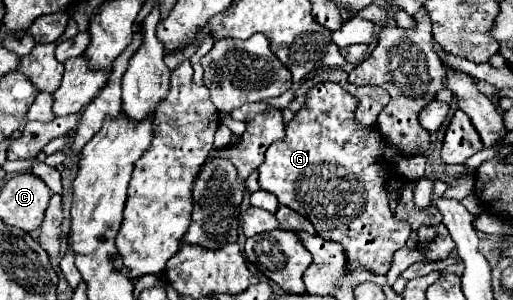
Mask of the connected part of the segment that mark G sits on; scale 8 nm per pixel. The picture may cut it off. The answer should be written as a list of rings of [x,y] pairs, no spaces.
[[[321,82],[309,90],[307,104],[287,124],[285,138],[273,142],[267,148],[265,162],[261,164],[259,186],[265,192],[275,194],[279,204],[289,206],[291,210],[309,218],[321,238],[341,244],[347,258],[347,272],[365,268],[373,274],[387,274],[391,258],[399,248],[405,246],[411,234],[411,226],[409,222],[397,220],[389,208],[381,166],[377,164],[377,160],[383,156],[383,138],[375,130],[363,130],[363,126],[353,120],[355,108],[357,98],[347,94],[339,84]]]

